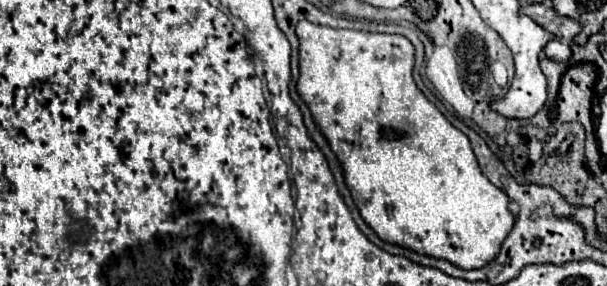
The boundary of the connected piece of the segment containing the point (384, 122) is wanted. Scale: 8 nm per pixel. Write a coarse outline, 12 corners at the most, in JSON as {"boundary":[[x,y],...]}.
{"boundary":[[299,22],[297,92],[383,242],[515,226],[399,34]]}

